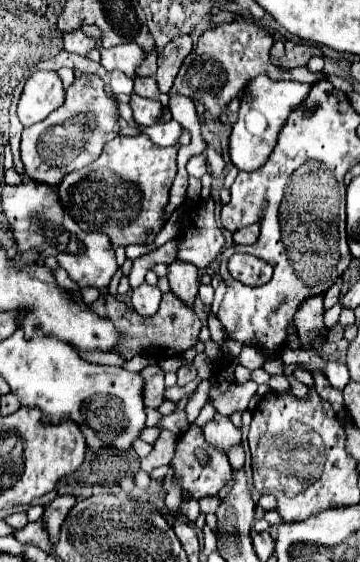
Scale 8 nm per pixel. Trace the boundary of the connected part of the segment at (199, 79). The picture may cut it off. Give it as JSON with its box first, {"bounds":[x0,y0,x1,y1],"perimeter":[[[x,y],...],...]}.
{"bounds":[173,19,321,117],"perimeter":[[[239,19],[239,21],[211,27],[199,37],[197,47],[183,61],[183,67],[173,83],[173,89],[185,97],[199,99],[213,113],[213,117],[219,117],[223,109],[227,107],[227,103],[233,97],[241,95],[241,91],[245,89],[245,83],[249,83],[249,79],[255,79],[261,73],[273,75],[273,79],[293,79],[293,81],[309,83],[309,85],[319,81],[321,75],[311,73],[307,67],[297,67],[289,71],[273,67],[269,63],[271,47],[273,47],[273,37],[251,21]]]}

